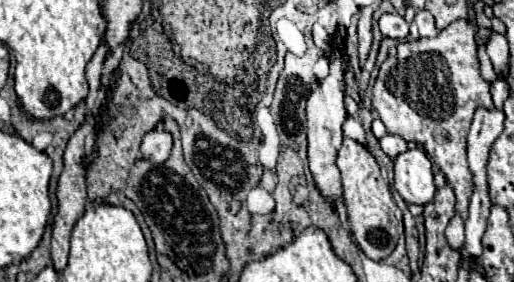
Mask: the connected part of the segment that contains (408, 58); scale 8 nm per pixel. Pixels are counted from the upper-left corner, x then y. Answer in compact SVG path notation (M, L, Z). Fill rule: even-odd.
M464 18L464 20L452 22L434 38L400 42L394 48L394 52L390 52L390 56L382 62L380 74L372 88L372 108L378 112L388 134L398 134L406 142L412 140L412 142L420 144L424 148L424 152L428 154L428 158L440 166L440 170L446 176L446 182L452 186L452 190L456 194L456 212L446 228L446 240L458 252L464 250L464 222L468 218L470 194L474 192L472 174L470 174L468 160L466 160L466 134L468 134L472 116L478 110L478 106L482 106L486 110L494 110L492 96L490 96L490 84L480 76L480 64L478 64L478 40L482 44L486 44L490 38L490 32L492 32L490 28L480 28L480 26L472 24L468 18ZM444 62L448 66L450 78L444 78Z

